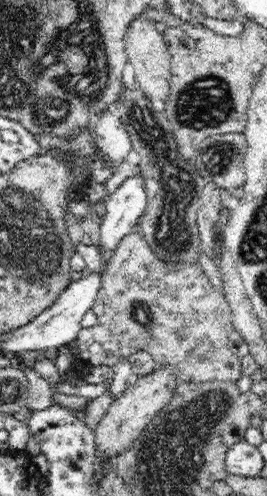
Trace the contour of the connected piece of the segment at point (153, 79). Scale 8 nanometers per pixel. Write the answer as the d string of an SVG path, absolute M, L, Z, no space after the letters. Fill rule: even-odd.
M146 17L139 19L124 40L129 65L134 67L137 89L141 89L147 99L157 95L157 99L167 101L161 93L169 93L170 54L154 23Z

